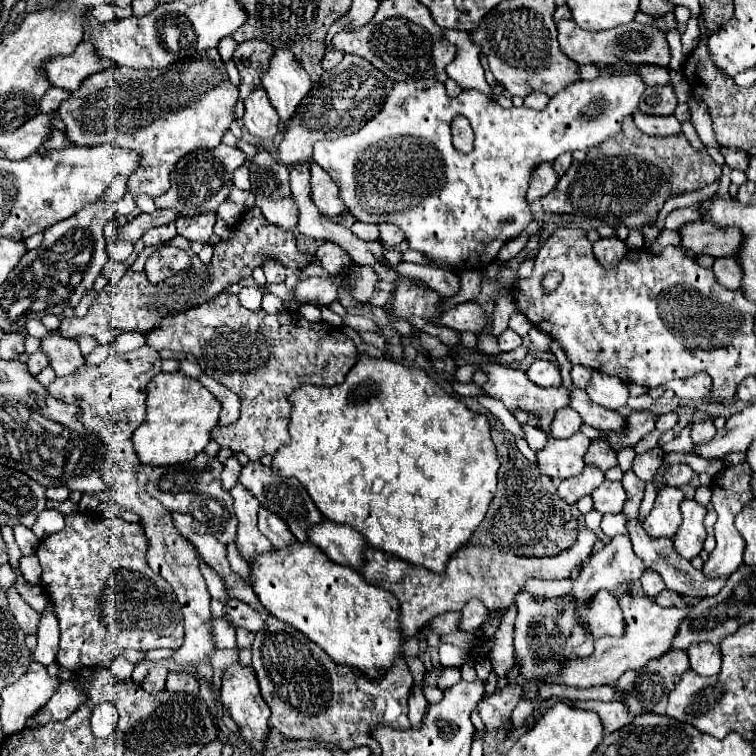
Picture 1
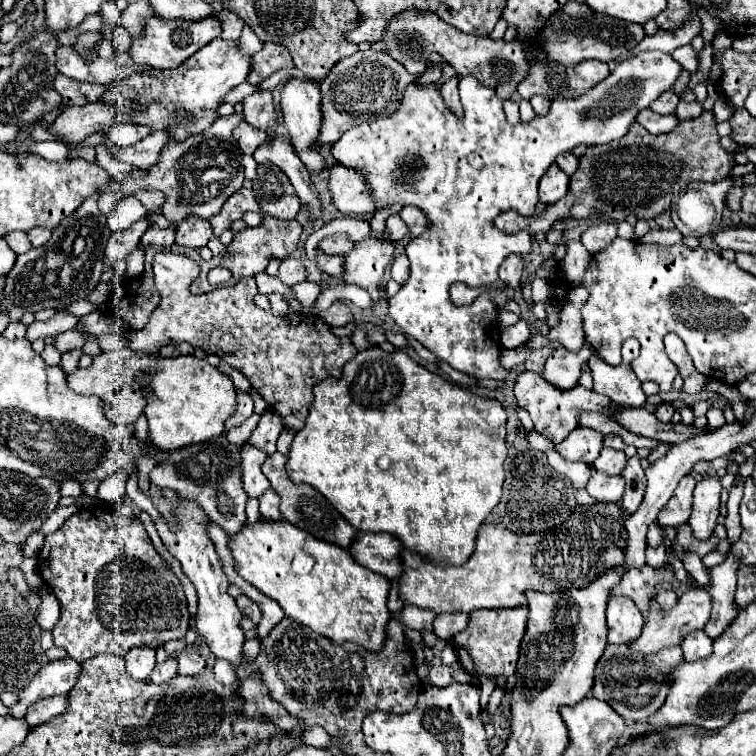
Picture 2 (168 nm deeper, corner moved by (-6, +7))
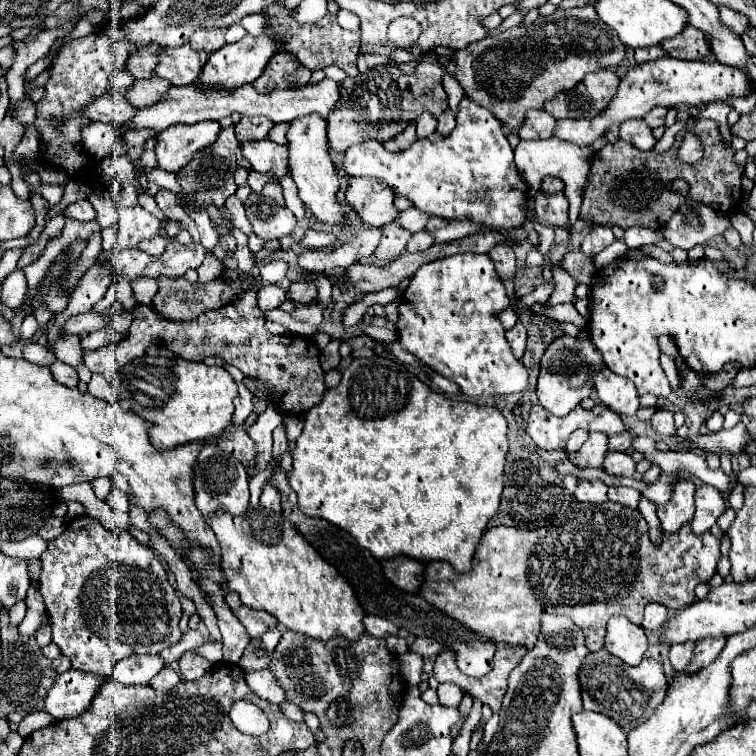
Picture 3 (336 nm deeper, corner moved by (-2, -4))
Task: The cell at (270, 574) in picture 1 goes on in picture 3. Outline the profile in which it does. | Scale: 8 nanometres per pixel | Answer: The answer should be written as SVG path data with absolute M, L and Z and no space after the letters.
M257 505L239 517L225 515L225 511L209 515L207 523L221 547L219 567L225 575L225 589L235 591L243 605L269 611L285 629L321 641L339 635L357 641L365 635L365 611L355 591L281 513L265 511L265 507Z

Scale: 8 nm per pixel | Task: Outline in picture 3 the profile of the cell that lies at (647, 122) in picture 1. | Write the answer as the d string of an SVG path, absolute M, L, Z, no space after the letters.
M627 119L627 123L621 123L619 127L619 137L641 151L649 151L657 141L651 135L649 125L643 119Z

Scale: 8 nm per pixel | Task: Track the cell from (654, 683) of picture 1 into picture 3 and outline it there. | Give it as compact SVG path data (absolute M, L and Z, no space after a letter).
M605 649L589 653L585 657L585 663L579 669L579 685L581 685L583 707L587 711L597 711L611 717L627 733L633 727L645 723L645 719L653 715L653 711L667 693L667 679L663 673L663 665L659 661L643 659L639 667L627 667L627 663L619 661L615 655L611 655Z

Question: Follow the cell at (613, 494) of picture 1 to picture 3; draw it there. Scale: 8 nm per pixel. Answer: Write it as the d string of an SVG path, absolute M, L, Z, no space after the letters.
M579 479L573 495L577 501L605 503L607 501L607 485L601 479Z

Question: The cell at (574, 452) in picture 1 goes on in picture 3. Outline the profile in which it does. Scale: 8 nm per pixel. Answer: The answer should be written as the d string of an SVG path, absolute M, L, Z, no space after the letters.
M589 433L589 439L583 443L583 447L575 455L569 455L569 459L579 467L603 467L607 451L607 435Z

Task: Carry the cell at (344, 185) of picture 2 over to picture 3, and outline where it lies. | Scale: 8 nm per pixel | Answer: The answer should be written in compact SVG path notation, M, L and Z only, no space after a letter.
M351 177L345 199L369 227L383 227L399 217L393 203L393 189L377 179Z

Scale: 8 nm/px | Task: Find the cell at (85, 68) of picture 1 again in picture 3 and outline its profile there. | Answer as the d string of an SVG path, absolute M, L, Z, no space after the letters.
M151 77L151 79L135 81L133 89L129 89L125 93L125 99L133 107L149 107L149 105L157 103L157 99L161 99L161 95L165 91L169 91L171 87L173 85L167 79L161 79L161 77Z

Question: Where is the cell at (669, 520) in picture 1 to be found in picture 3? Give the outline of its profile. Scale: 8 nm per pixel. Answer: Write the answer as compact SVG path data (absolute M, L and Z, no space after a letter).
M677 479L677 487L673 487L673 499L669 499L665 507L657 507L657 517L661 521L663 531L675 533L681 525L693 519L695 513L693 493L695 493L693 481Z

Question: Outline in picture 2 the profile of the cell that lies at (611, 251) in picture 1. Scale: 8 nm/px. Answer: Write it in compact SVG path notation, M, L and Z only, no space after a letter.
M599 224L587 228L581 236L581 242L591 254L595 254L607 244L611 244L615 238L617 238L617 224Z

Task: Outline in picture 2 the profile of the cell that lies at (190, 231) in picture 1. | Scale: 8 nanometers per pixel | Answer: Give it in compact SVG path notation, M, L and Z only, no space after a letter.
M185 218L181 220L181 224L177 224L177 238L175 242L181 246L191 246L191 248L201 248L209 242L209 238L213 236L213 228L209 224L209 220L201 220L201 218Z

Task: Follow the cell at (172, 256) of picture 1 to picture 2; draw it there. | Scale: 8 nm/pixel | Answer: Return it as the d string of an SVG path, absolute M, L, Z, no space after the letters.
M159 250L153 260L153 280L155 286L161 294L159 306L153 310L149 316L149 322L137 330L137 332L127 332L129 348L139 350L139 352L149 352L157 354L163 346L171 342L189 342L191 346L197 346L205 350L207 354L217 354L221 356L227 364L231 364L235 370L239 370L249 382L251 382L251 392L257 392L267 404L269 410L275 412L281 422L283 430L297 432L305 424L307 410L313 402L313 386L319 380L325 378L341 378L343 366L355 358L357 350L351 342L351 336L335 336L331 332L331 326L317 314L289 314L289 316L273 316L271 312L265 312L255 306L253 298L257 294L257 286L253 278L239 280L233 286L219 286L211 290L209 294L191 294L190 277L198 277L200 267L195 260L191 260L185 254L169 252L169 250Z

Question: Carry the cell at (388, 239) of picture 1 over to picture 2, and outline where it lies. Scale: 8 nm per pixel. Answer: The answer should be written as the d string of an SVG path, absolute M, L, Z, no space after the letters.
M403 206L403 210L399 212L399 216L407 224L411 238L415 238L415 236L419 236L423 232L423 228L425 228L425 214L419 208L415 208L415 206Z

